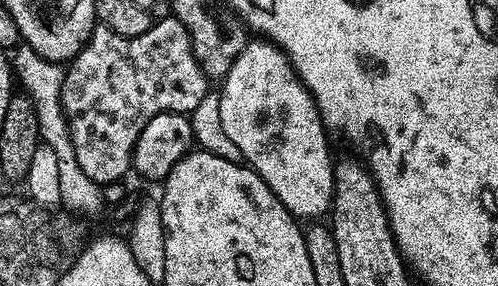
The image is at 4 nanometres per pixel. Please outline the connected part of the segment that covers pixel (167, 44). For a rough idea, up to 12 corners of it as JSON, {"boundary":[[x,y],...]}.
{"boundary":[[173,16],[126,38],[105,25],[66,67],[77,164],[131,170],[141,128],[209,93]]}

